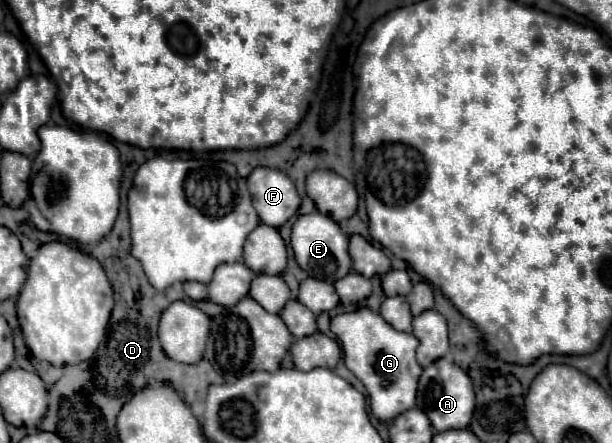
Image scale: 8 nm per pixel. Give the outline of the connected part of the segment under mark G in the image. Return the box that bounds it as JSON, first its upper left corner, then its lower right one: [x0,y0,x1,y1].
[331,308,421,422]

